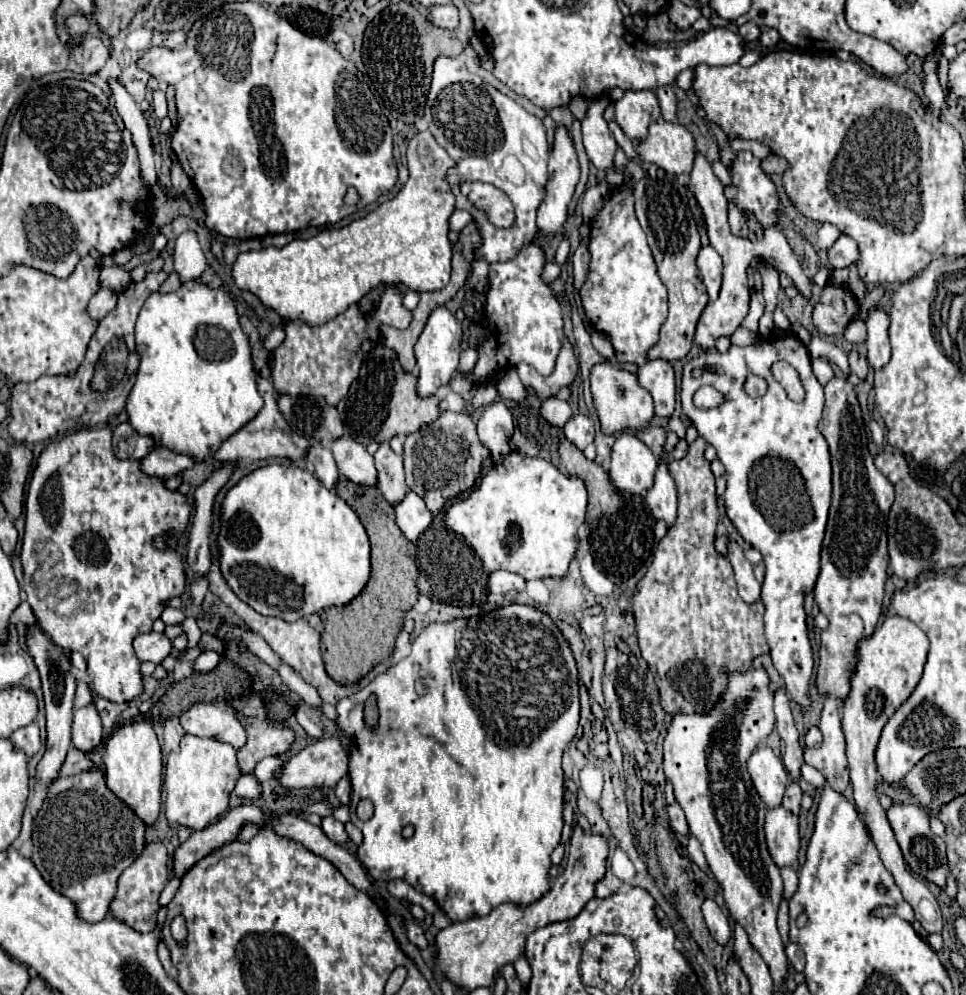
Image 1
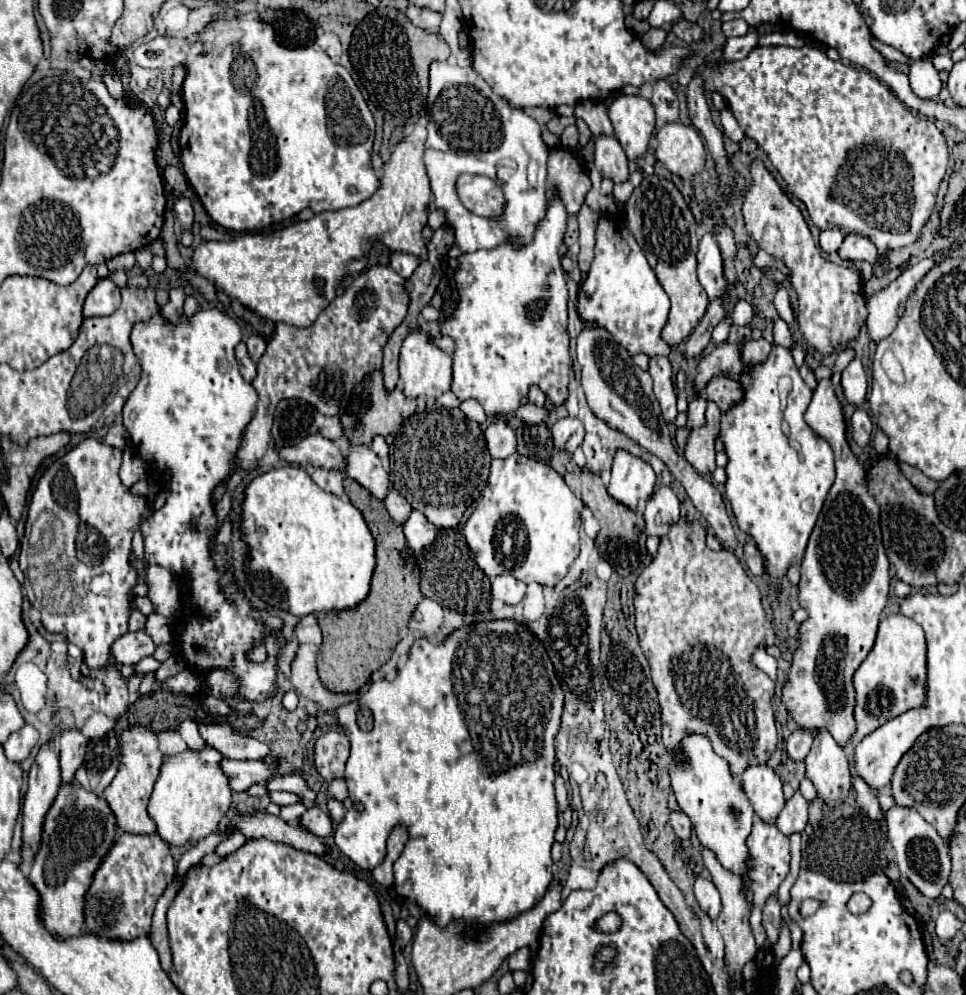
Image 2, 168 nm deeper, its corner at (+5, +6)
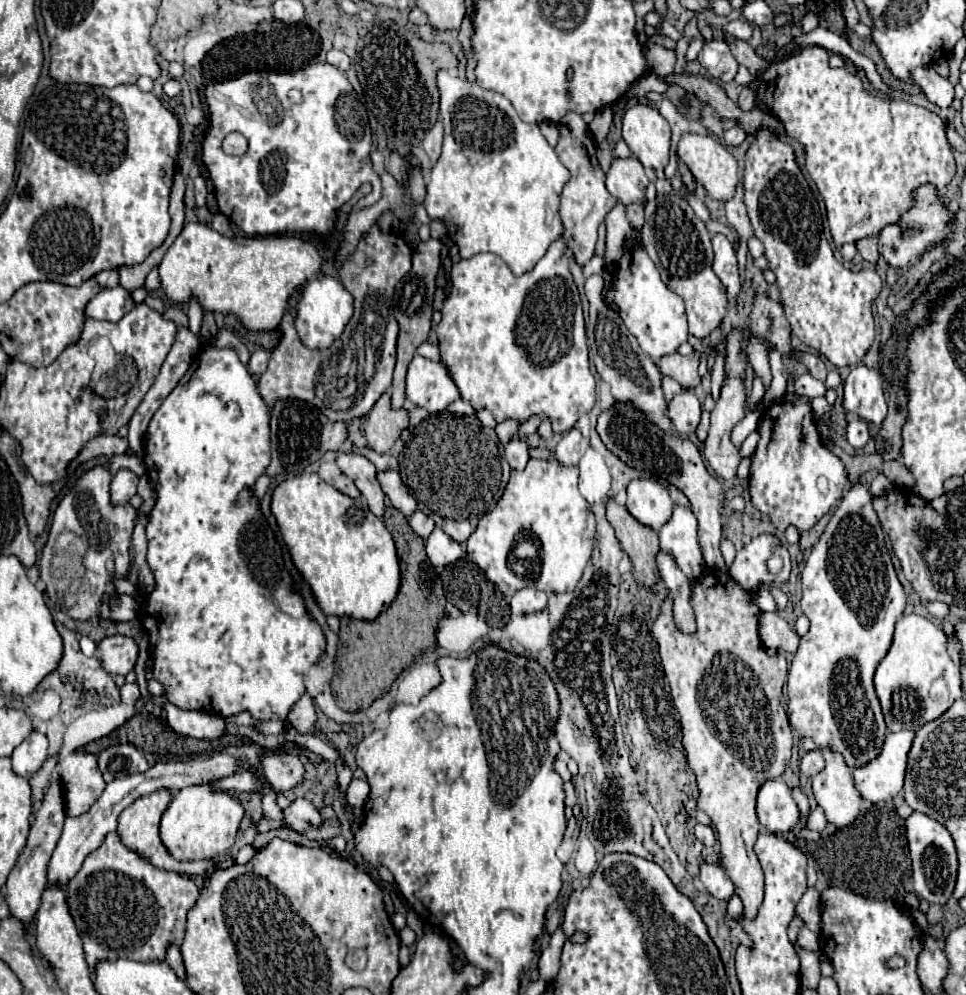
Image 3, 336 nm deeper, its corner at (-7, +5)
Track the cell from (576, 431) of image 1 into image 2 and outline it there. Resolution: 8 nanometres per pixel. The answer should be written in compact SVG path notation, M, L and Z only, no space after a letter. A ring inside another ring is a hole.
M572 416L560 418L552 426L552 438L558 448L566 448L568 452L574 452L584 440L584 424Z

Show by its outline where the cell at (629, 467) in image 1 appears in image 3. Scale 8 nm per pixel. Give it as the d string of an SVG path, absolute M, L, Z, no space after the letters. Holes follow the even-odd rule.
M636 479L628 485L628 511L642 525L660 531L672 517L674 503L664 485L654 479Z

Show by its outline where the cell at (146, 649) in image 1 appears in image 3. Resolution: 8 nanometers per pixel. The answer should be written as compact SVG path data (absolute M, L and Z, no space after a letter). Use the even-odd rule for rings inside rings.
M122 635L106 637L98 643L98 649L102 653L102 667L110 675L126 675L134 669L138 657L138 645L134 639Z

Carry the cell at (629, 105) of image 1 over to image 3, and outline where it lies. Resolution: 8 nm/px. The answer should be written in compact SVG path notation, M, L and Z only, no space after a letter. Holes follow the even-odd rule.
M634 105L624 113L622 137L632 155L648 169L660 171L668 165L670 125L650 105Z

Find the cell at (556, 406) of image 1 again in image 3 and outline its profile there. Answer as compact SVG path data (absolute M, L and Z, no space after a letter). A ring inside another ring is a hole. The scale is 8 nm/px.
M504 421L504 423L498 423L496 425L496 435L500 439L502 445L506 445L518 431L518 423L516 421Z

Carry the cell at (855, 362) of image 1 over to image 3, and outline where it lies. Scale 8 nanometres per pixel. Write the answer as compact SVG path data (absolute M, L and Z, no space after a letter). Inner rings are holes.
M856 365L844 381L844 403L846 413L858 415L864 421L880 425L886 417L886 399L882 379L874 369Z

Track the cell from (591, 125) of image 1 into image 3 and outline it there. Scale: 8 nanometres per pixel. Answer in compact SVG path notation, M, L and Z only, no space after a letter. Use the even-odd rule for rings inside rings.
M614 159L610 171L606 173L606 189L608 193L620 201L622 205L644 203L648 187L648 177L640 161L632 159Z

